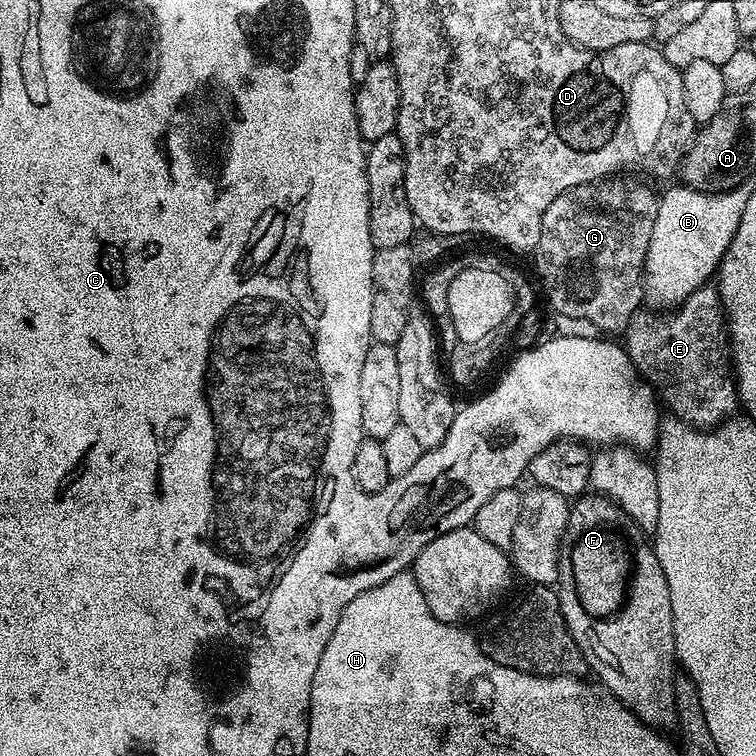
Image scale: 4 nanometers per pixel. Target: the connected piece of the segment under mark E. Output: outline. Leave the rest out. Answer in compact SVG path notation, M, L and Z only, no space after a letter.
M705 286L694 290L694 294L681 302L679 308L667 314L657 314L652 310L637 312L623 333L622 343L628 349L628 357L632 359L636 371L652 385L657 397L672 407L671 415L675 419L683 420L693 428L707 430L723 424L738 408L736 377L730 363L730 345L726 335L726 317L724 309L720 307L720 293L715 287Z

